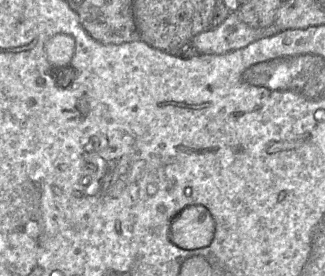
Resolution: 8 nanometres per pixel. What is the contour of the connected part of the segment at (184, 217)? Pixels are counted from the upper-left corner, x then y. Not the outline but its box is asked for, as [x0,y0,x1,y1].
[170,205,212,249]

